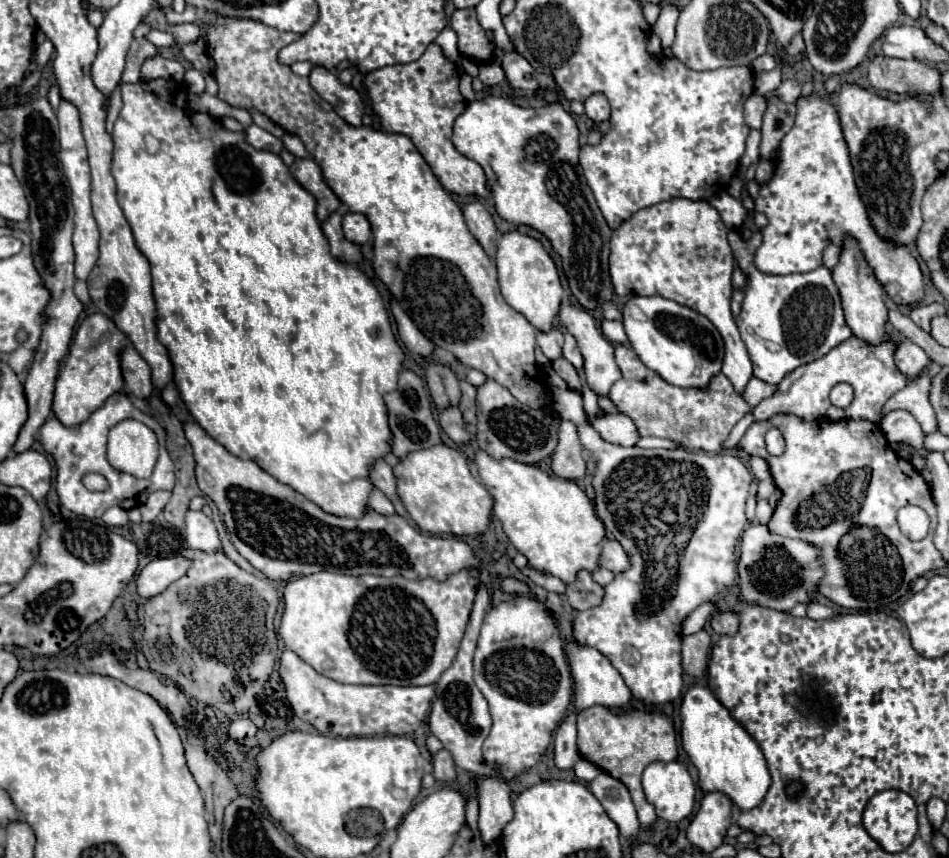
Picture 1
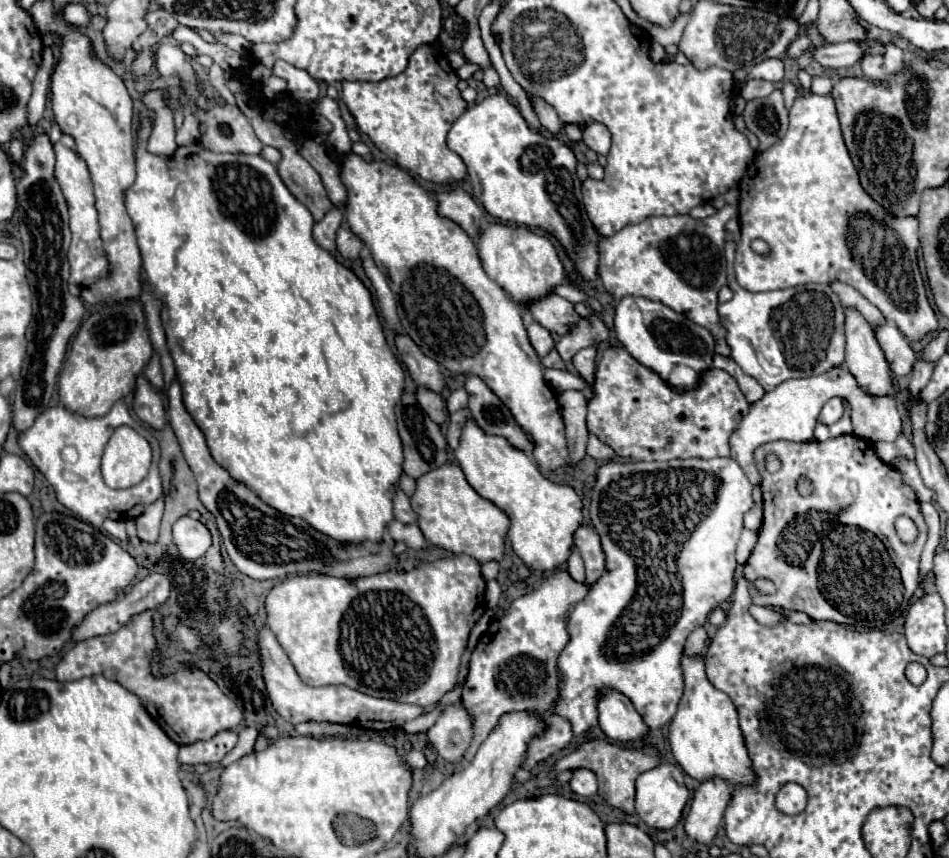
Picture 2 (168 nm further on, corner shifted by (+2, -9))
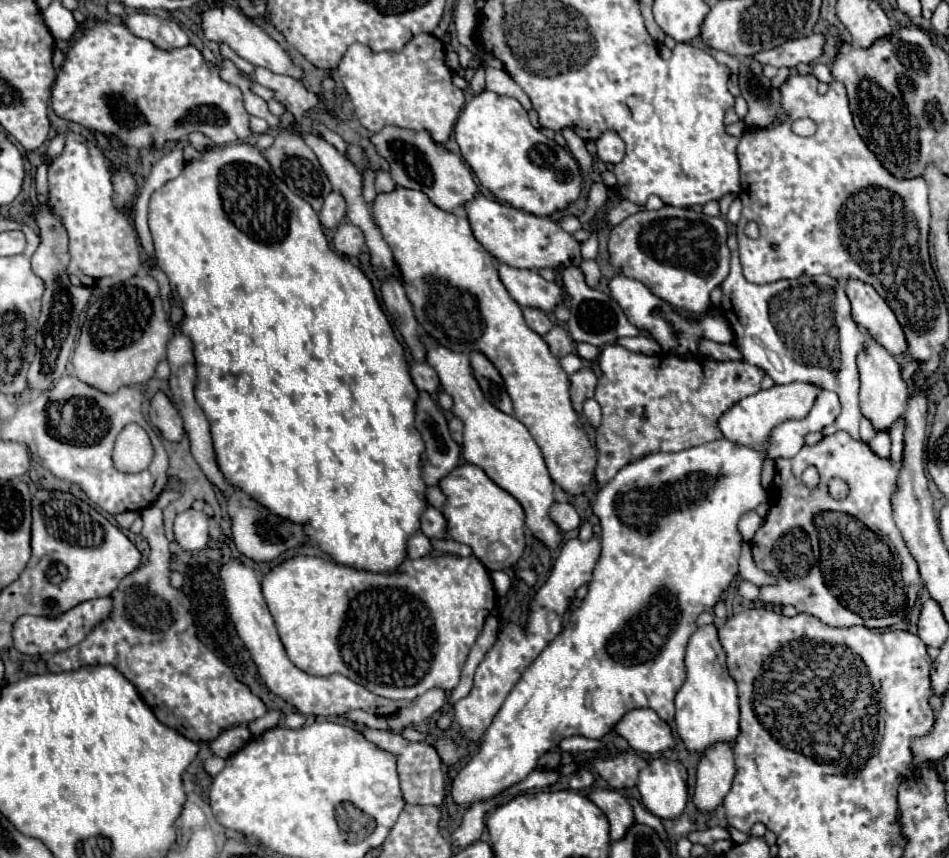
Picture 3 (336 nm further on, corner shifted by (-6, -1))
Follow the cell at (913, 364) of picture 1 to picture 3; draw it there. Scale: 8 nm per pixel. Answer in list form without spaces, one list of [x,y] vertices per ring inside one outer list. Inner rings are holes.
[[[856,279],[844,281],[846,295],[852,303],[852,319],[858,327],[866,329],[872,339],[876,339],[888,353],[900,355],[908,349],[904,331],[886,305],[886,301],[872,289],[872,285]]]

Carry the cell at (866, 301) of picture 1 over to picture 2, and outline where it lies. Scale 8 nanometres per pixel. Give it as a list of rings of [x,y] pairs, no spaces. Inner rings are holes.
[[[844,309],[846,315],[846,361],[844,365],[850,369],[850,373],[856,377],[858,385],[862,385],[868,393],[872,395],[886,395],[892,391],[892,381],[890,381],[890,369],[884,357],[884,351],[880,349],[880,343],[876,341],[876,331],[874,327],[856,313],[856,309]]]

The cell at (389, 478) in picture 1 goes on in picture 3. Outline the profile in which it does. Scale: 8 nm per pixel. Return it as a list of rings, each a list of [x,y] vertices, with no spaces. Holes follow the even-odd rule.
[[[426,507],[426,511],[422,513],[422,533],[430,539],[444,539],[448,525],[446,519],[442,515],[442,511],[434,509],[434,507]]]

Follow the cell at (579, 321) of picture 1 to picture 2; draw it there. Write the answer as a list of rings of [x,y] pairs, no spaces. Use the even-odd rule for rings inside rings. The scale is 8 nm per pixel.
[[[556,293],[530,303],[526,311],[532,315],[534,321],[538,321],[550,333],[558,333],[560,337],[568,333],[568,329],[572,329],[572,325],[576,325],[576,321],[580,319],[574,305]]]

